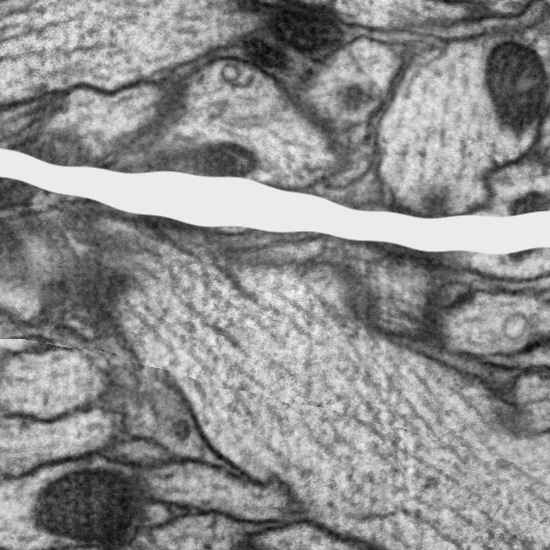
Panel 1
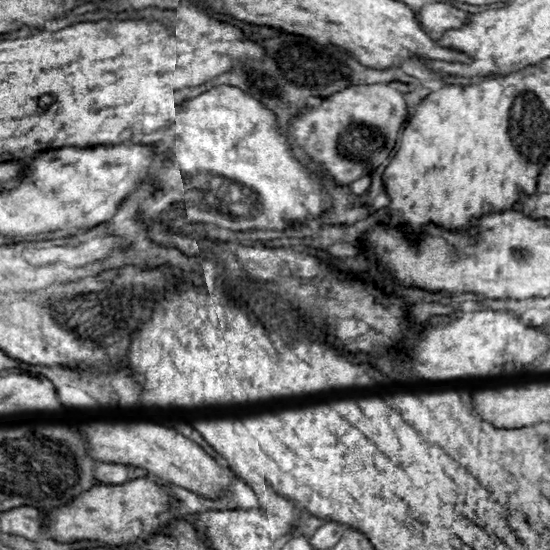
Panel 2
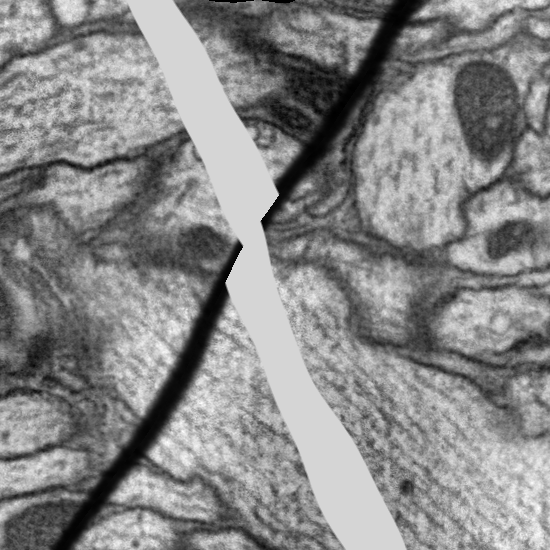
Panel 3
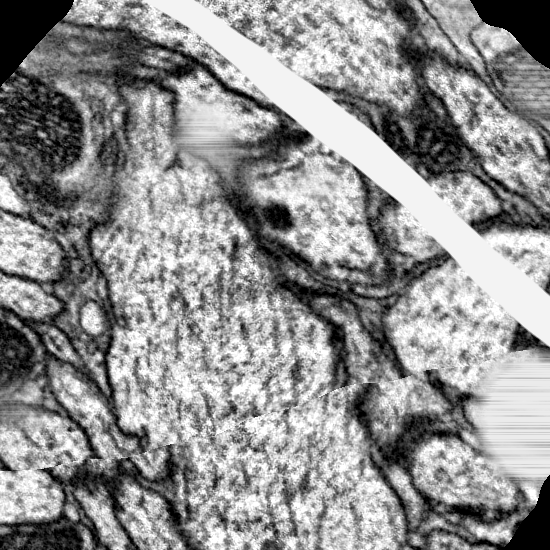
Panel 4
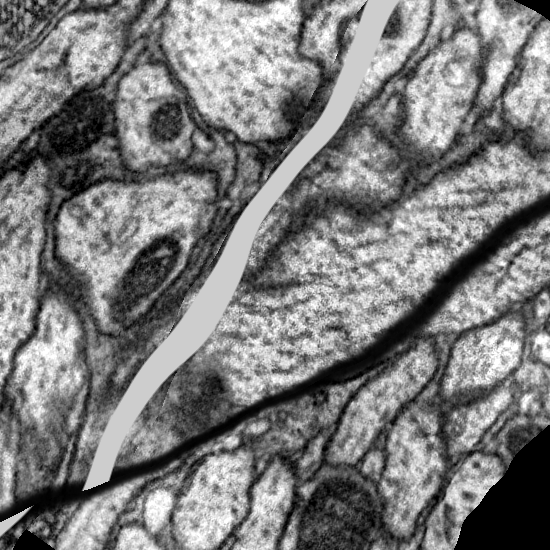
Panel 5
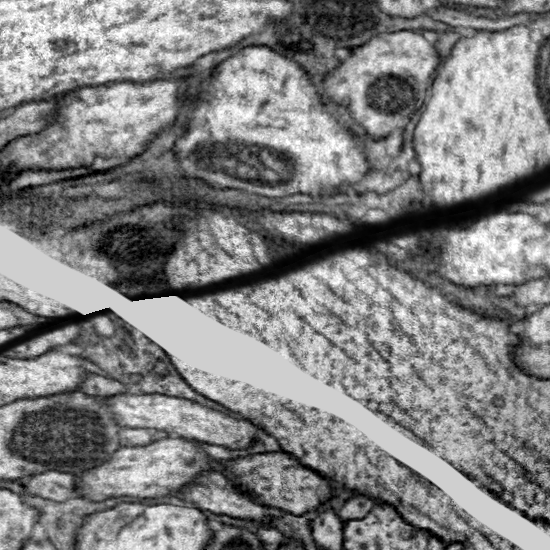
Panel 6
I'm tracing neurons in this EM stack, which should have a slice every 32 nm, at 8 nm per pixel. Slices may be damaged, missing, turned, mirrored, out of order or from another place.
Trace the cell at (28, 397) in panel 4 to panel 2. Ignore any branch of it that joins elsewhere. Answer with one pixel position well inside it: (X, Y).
(106, 473)

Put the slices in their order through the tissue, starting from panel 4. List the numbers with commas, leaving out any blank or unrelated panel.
4, 3, 1, 5, 6, 2

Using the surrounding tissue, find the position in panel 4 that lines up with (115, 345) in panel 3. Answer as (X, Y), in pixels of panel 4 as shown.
(135, 235)

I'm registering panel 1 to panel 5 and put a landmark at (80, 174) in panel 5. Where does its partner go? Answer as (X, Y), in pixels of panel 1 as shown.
(262, 56)

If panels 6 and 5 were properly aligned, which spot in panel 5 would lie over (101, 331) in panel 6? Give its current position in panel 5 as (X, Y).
(260, 435)

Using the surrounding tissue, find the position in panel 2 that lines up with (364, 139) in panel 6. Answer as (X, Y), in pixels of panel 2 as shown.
(333, 181)

